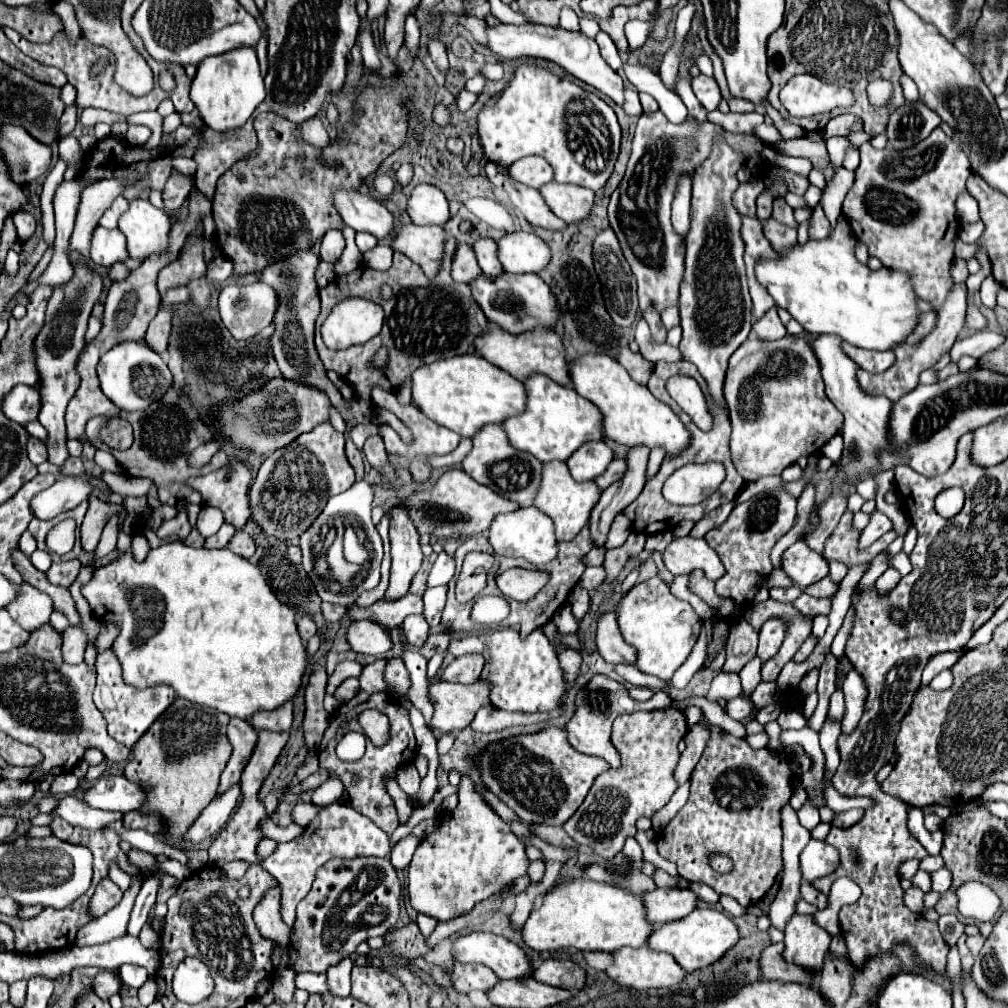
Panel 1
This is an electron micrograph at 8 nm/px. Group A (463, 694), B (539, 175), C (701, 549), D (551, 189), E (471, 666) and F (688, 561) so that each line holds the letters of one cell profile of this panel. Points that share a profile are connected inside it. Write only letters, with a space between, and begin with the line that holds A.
A
B
C F
D
E

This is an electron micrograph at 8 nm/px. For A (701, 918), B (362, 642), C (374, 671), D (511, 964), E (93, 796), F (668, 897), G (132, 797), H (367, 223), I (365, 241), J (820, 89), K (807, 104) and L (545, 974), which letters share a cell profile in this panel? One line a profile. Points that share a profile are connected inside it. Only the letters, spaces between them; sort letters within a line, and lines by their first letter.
A
B
C
D
E G
F
H
I
J K
L

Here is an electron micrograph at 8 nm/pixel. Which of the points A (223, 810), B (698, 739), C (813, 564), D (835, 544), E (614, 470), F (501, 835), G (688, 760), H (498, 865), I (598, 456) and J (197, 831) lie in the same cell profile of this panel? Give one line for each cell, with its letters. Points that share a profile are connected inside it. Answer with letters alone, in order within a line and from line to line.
A J
B G
C
D
E
F H
I

